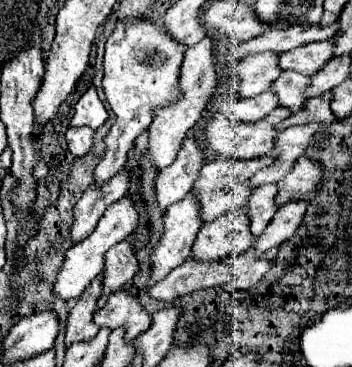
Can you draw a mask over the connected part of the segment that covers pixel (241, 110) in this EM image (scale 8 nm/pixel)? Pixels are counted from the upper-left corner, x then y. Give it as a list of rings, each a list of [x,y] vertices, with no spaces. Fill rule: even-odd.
[[[264,91],[262,95],[252,97],[252,99],[226,101],[222,105],[222,113],[240,123],[256,123],[256,121],[268,117],[268,113],[276,107],[278,107],[276,95],[272,91]]]

